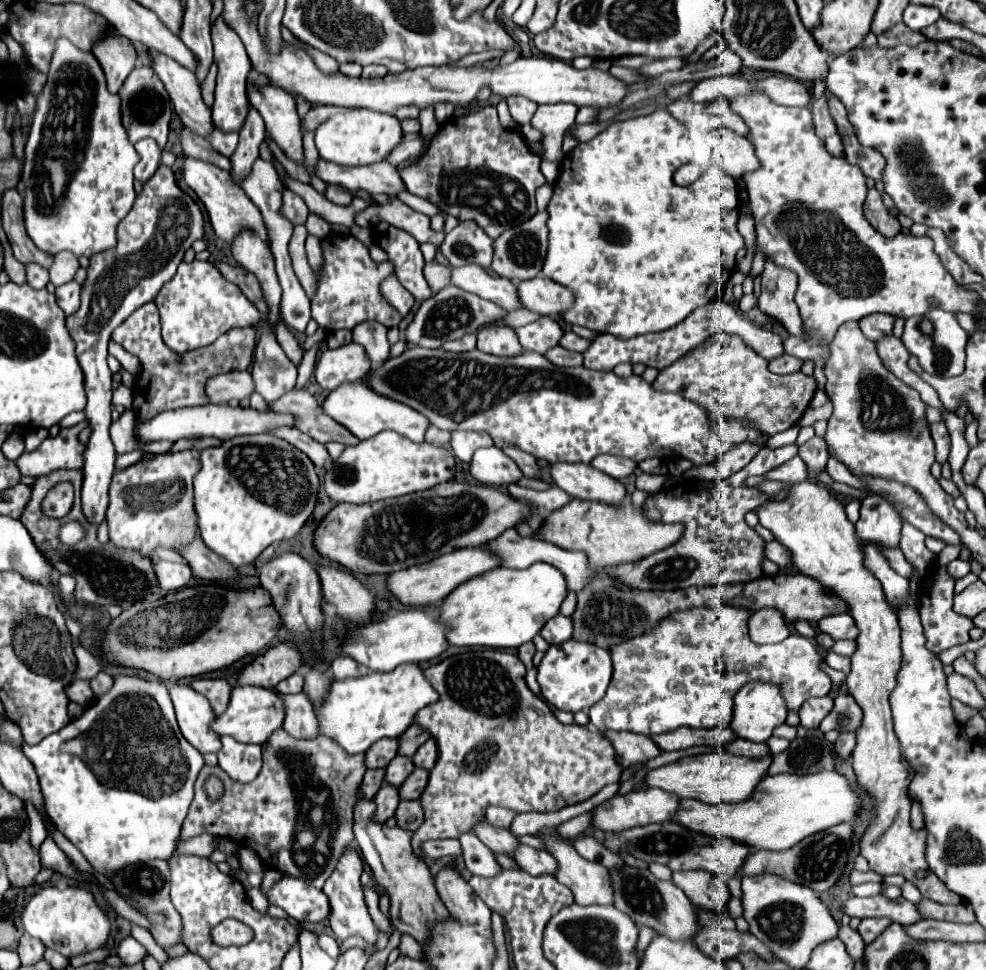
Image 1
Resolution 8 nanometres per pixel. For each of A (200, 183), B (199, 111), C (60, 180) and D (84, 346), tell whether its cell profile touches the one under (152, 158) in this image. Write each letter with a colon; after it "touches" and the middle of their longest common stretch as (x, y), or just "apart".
A: apart
B: apart
C: touches (139, 159)
D: touches (153, 175)

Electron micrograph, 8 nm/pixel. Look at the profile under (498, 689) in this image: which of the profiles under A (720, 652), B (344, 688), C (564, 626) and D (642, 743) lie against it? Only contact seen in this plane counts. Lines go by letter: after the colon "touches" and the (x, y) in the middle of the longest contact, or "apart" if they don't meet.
A: touches (596, 729)
B: touches (432, 702)
C: apart
D: touches (614, 749)

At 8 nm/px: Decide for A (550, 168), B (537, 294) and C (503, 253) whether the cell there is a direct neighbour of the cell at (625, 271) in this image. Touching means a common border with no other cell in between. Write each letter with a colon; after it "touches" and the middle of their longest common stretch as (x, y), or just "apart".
A: touches (559, 174)
B: touches (563, 286)
C: touches (548, 240)

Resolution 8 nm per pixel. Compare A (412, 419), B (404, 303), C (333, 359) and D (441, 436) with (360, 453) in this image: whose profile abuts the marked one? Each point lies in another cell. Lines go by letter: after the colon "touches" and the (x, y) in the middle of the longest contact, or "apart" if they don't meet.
A: touches (396, 433)
B: apart
C: apart
D: touches (435, 445)

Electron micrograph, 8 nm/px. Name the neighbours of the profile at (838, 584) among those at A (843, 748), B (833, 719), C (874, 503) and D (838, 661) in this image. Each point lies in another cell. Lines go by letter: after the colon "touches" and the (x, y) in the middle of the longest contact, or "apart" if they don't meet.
A: touches (855, 744)
B: touches (858, 705)
C: touches (856, 534)
D: touches (850, 666)

